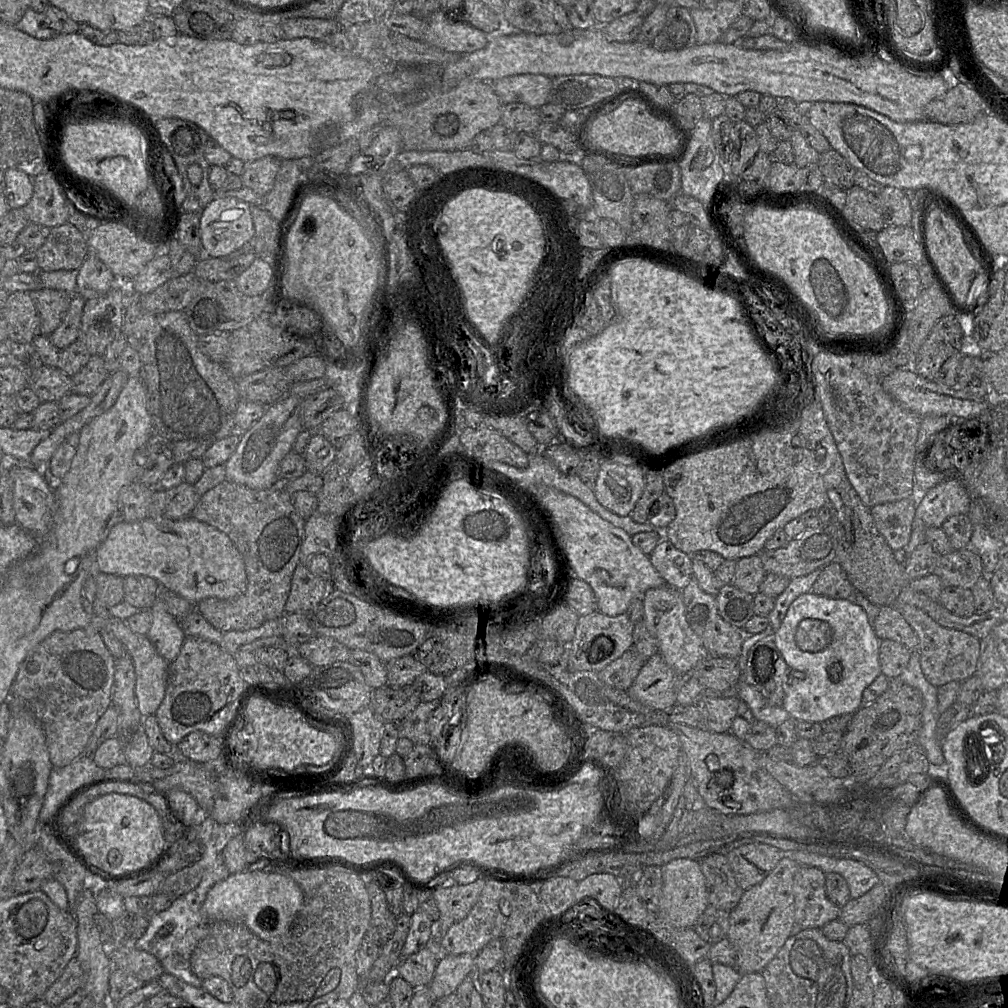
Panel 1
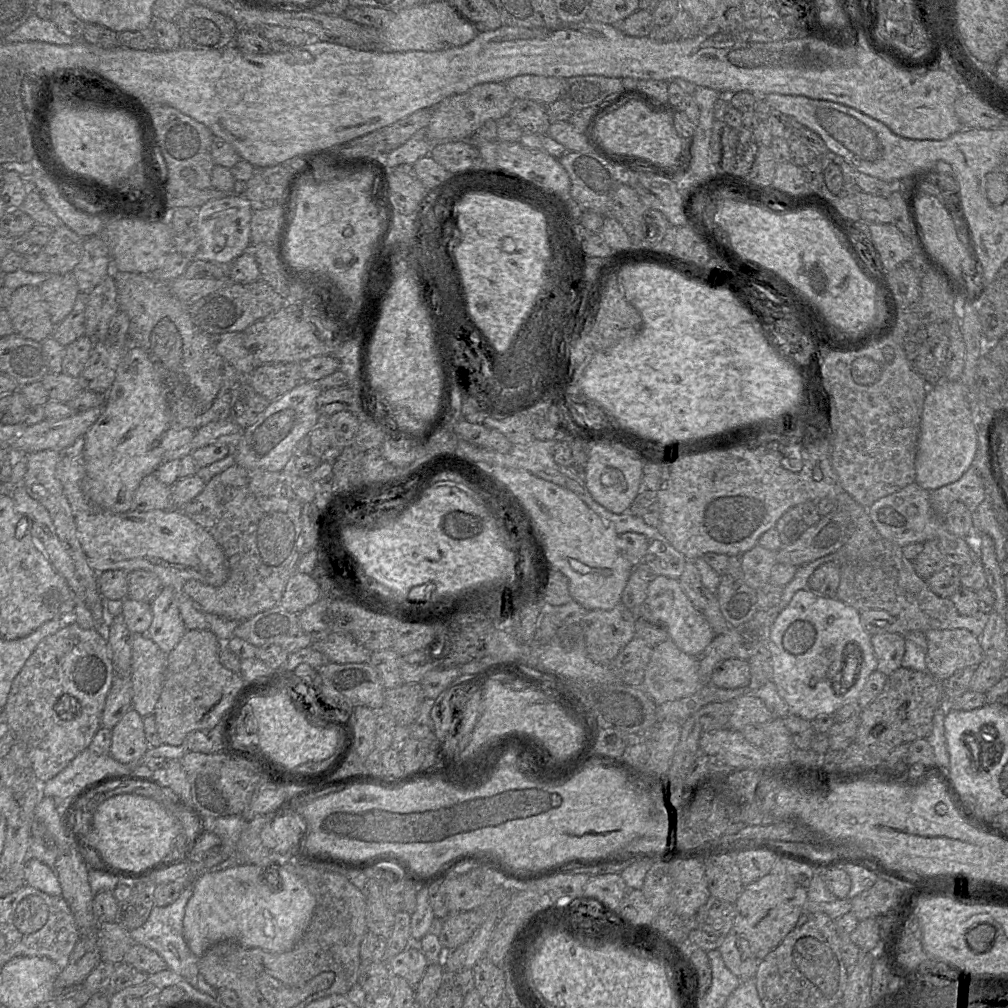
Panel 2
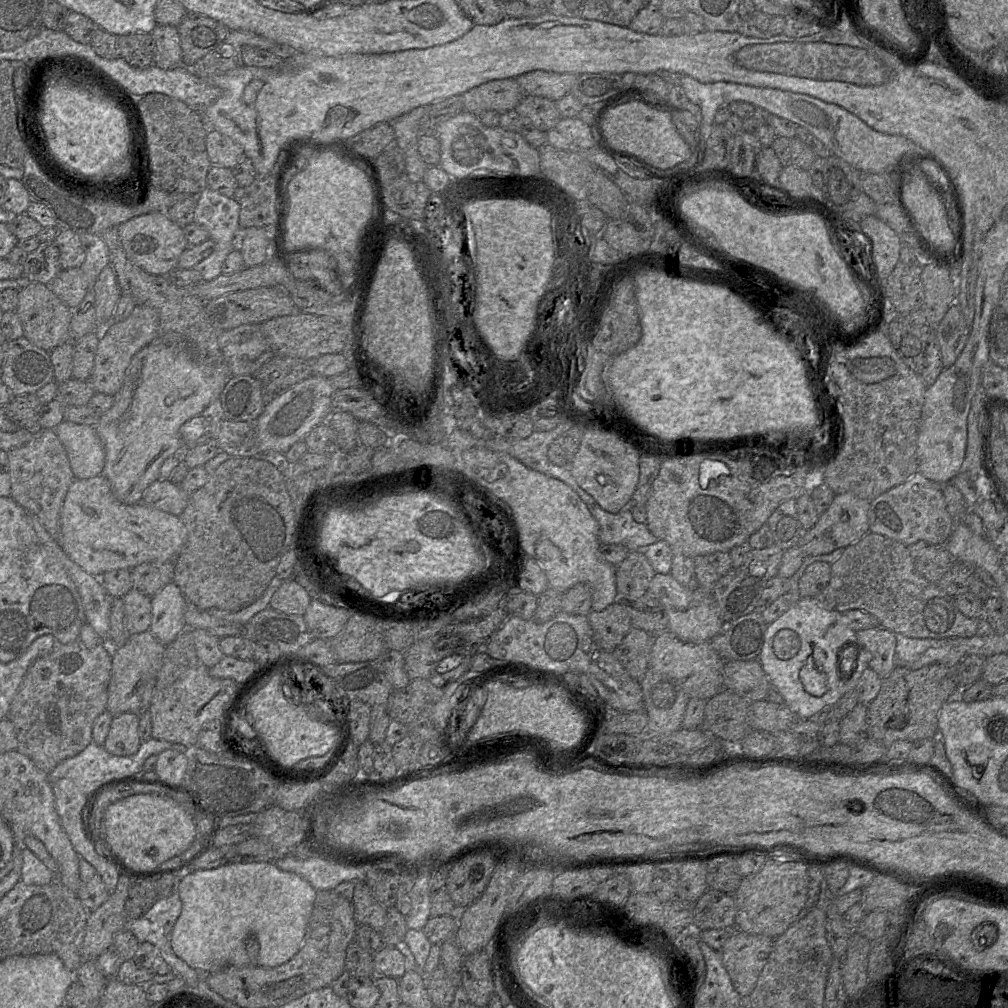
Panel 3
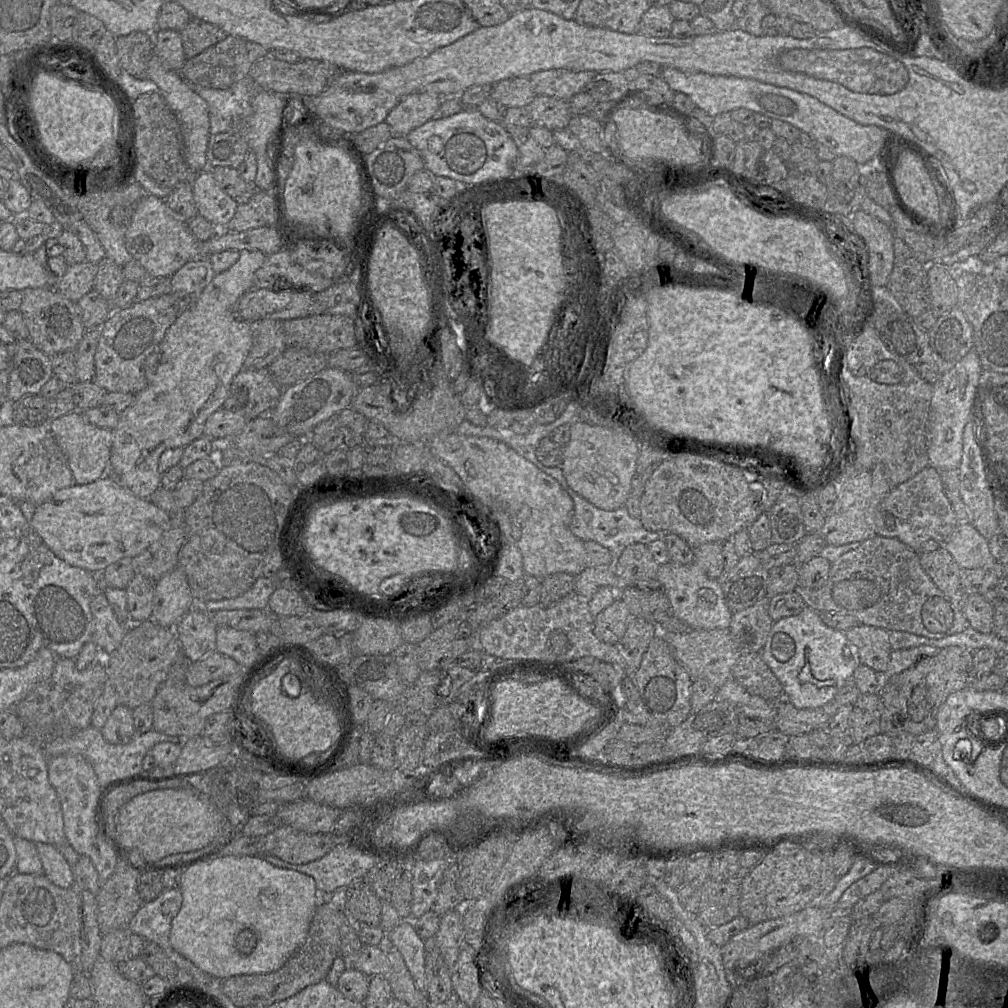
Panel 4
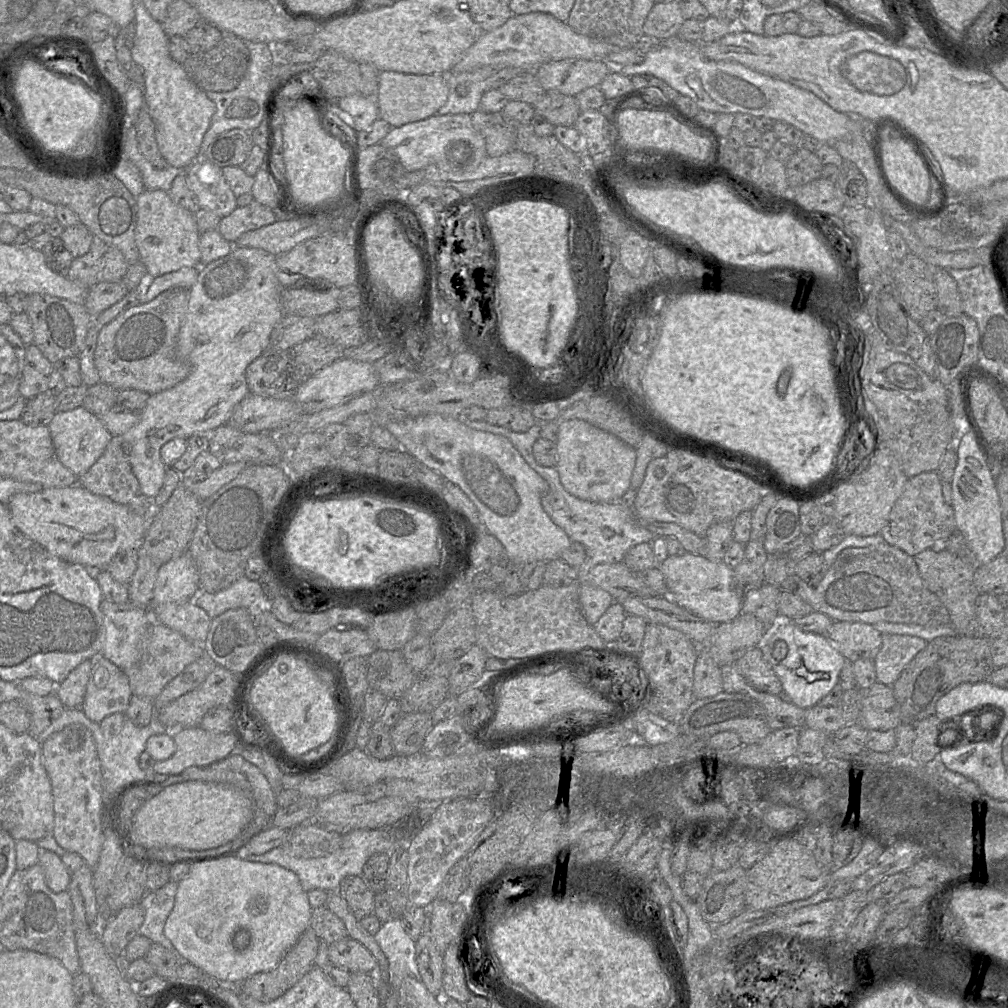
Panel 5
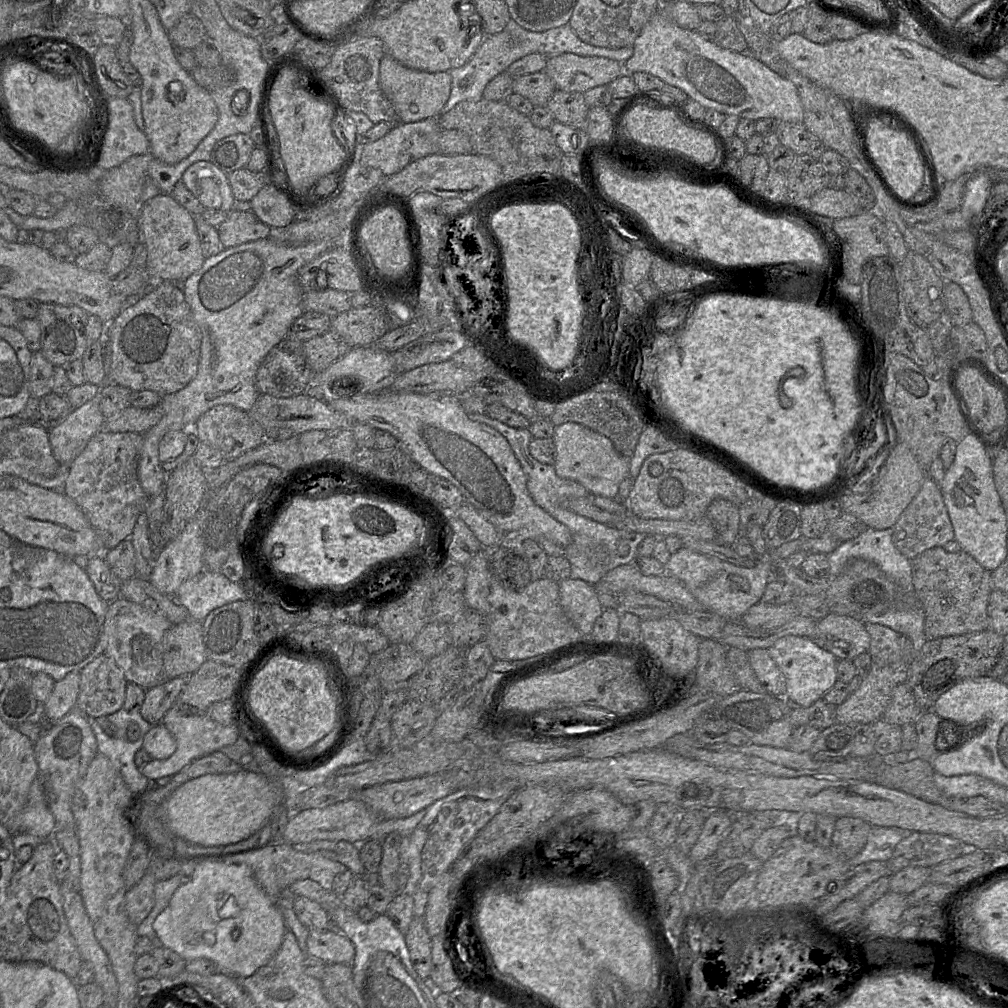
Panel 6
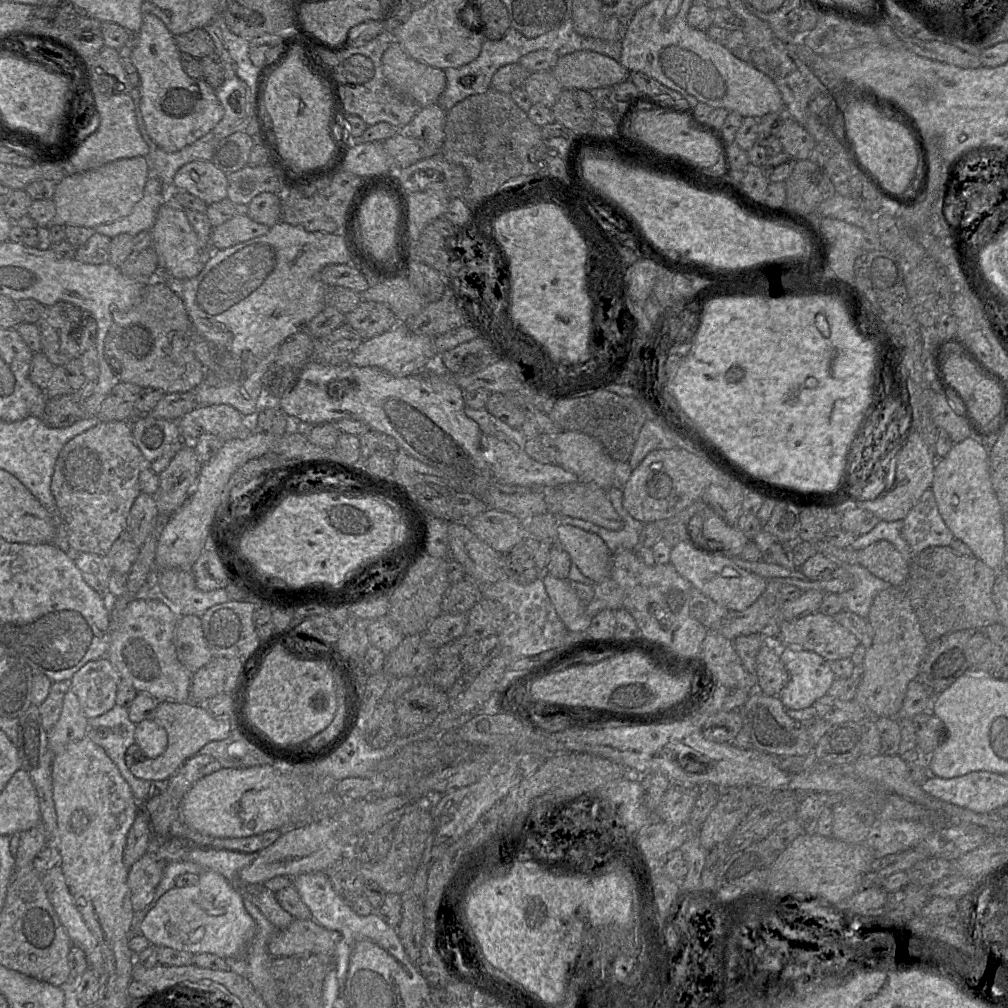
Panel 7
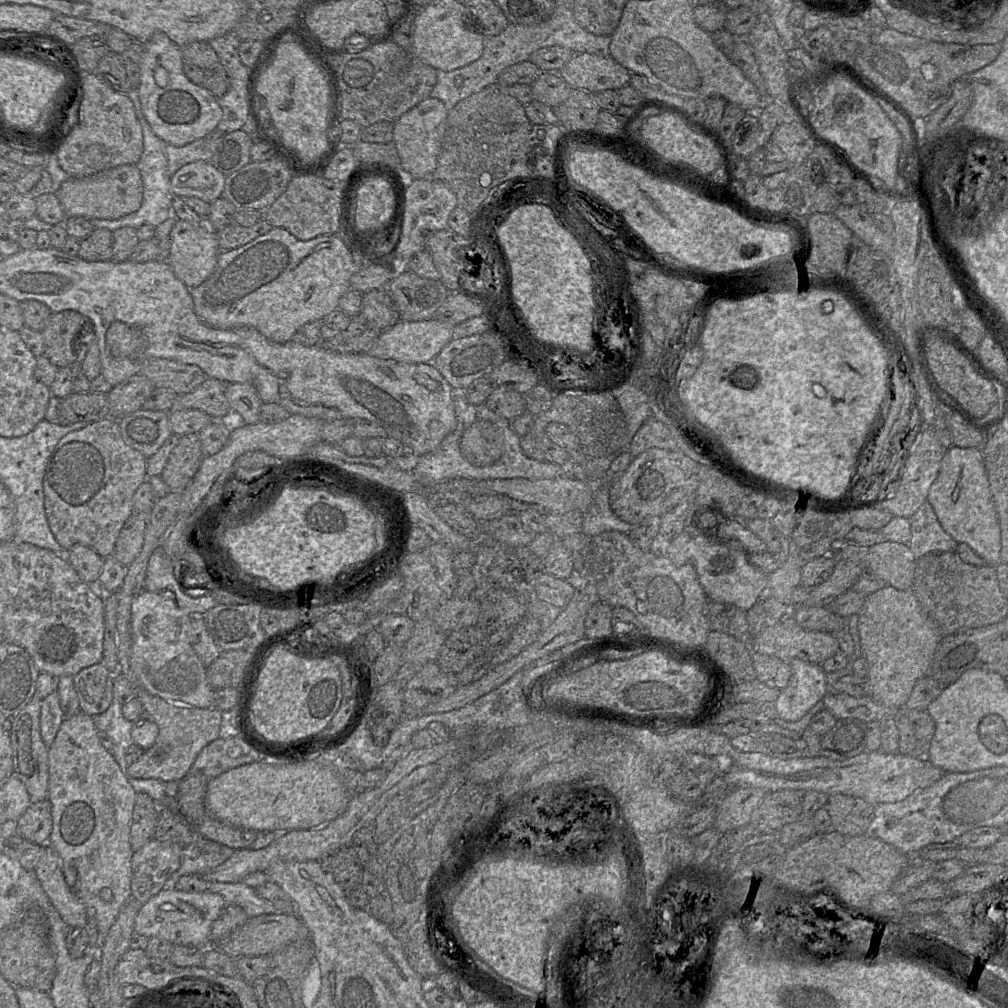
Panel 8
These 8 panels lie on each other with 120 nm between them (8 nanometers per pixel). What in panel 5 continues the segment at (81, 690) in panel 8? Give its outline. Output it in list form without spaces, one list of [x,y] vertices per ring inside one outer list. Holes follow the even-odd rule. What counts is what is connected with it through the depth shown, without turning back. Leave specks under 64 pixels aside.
[[[101,653],[90,660],[91,671],[81,709],[91,721],[100,723],[111,714],[125,713],[132,692],[124,671]]]

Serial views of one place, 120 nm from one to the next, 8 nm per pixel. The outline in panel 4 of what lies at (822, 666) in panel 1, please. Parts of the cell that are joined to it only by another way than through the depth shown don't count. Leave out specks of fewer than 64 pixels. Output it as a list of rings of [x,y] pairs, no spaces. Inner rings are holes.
[[[805,607],[797,615],[775,621],[760,652],[764,662],[782,685],[789,702],[798,709],[821,708],[835,698],[844,682],[853,676],[856,669],[856,652],[845,657],[845,646],[849,644],[845,632],[835,630],[823,623],[820,613]]]

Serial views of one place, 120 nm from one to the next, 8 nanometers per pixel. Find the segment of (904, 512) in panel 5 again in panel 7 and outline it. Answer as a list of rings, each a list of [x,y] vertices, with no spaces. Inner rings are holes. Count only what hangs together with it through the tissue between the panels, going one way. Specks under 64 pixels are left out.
[[[931,488],[904,518],[902,536],[913,553],[934,546],[950,546],[955,539],[939,513]]]

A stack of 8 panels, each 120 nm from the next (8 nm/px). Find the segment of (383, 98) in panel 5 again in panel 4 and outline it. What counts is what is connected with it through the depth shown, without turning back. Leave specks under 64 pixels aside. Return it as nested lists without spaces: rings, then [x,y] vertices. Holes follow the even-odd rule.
[[[426,93],[410,94],[391,110],[385,123],[390,126],[394,135],[406,137],[412,130],[433,118],[442,99]]]

